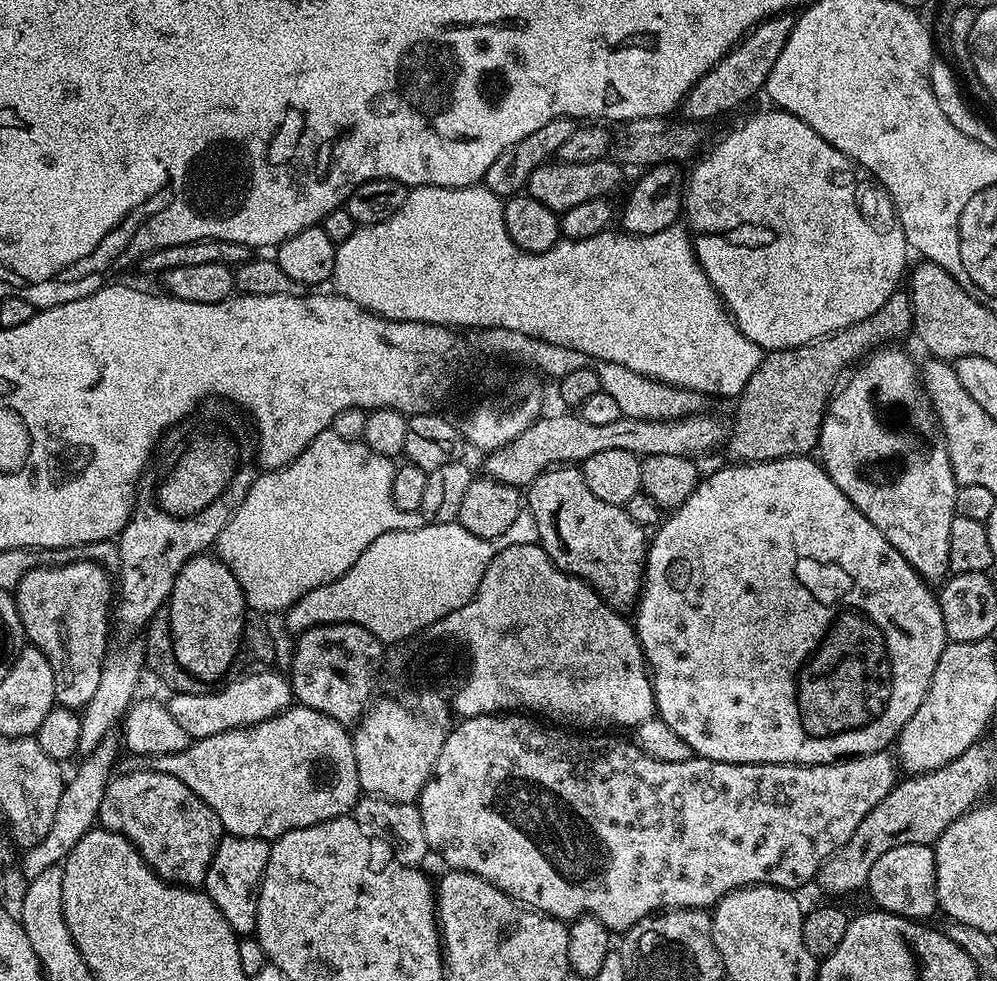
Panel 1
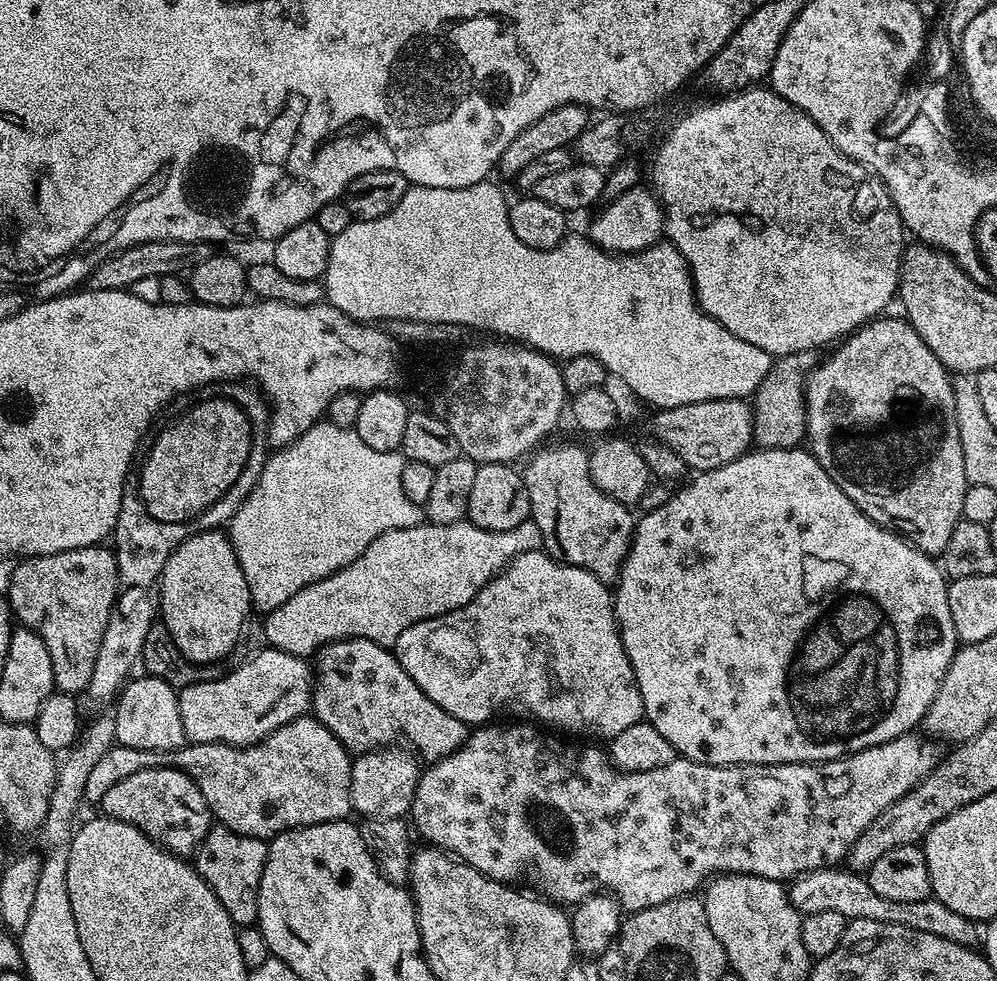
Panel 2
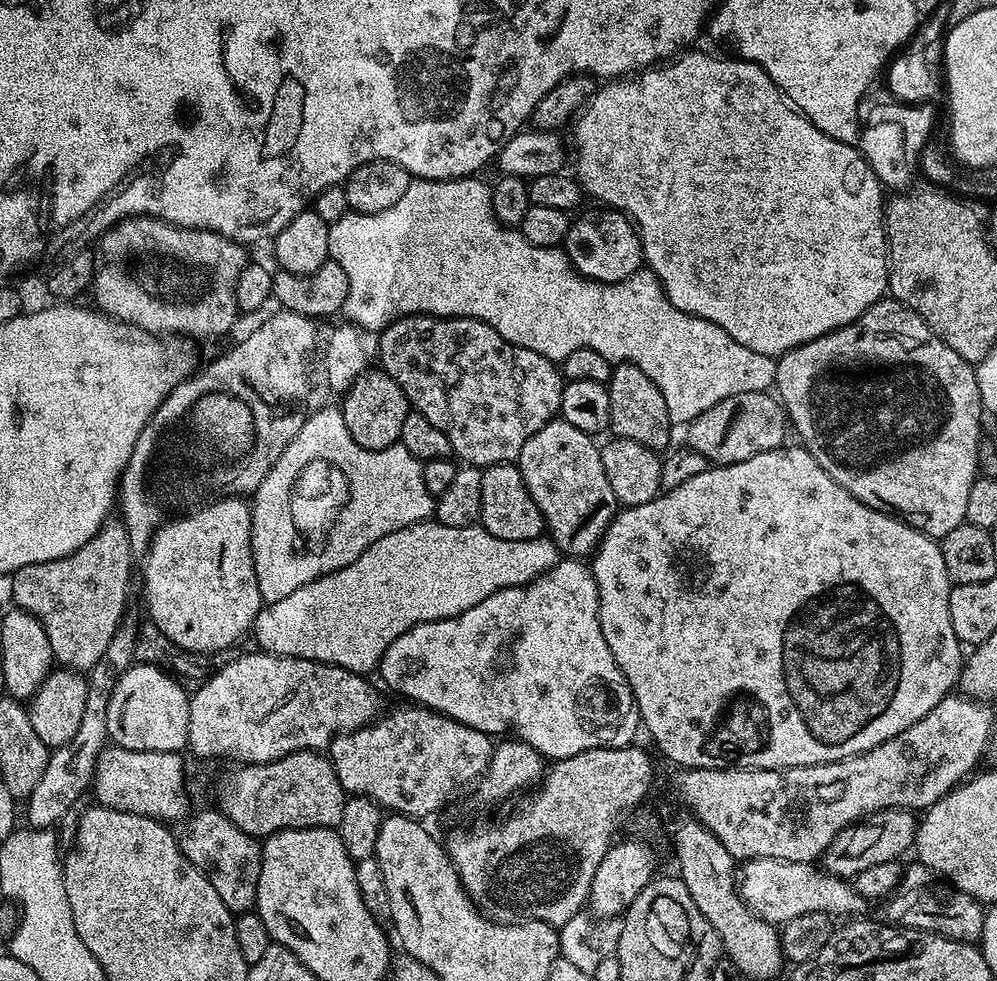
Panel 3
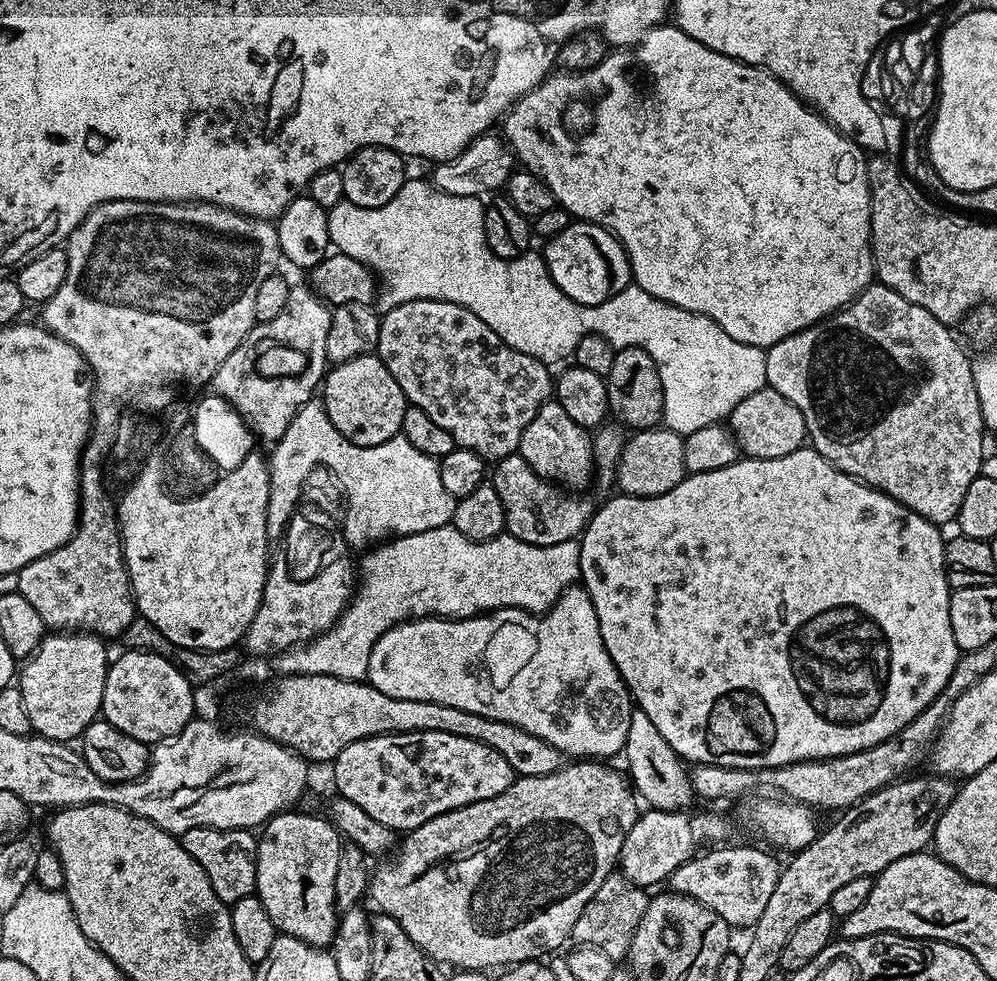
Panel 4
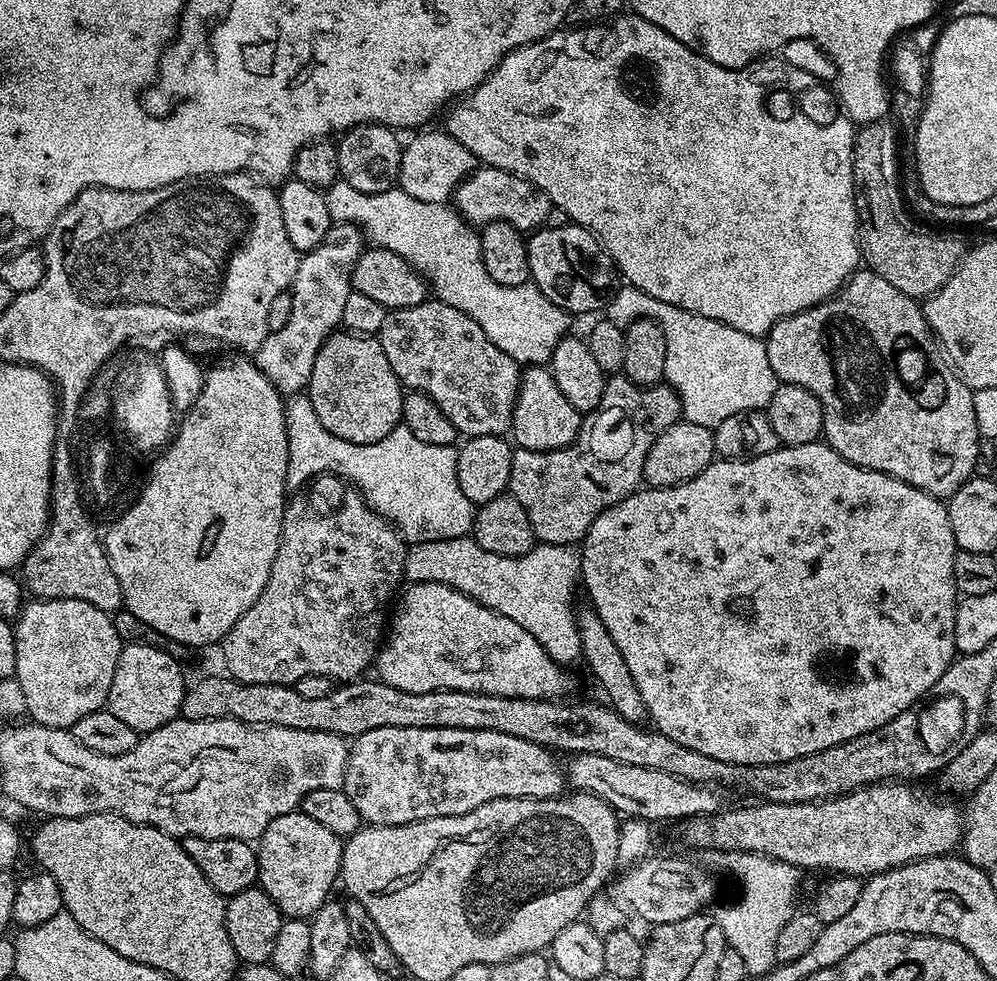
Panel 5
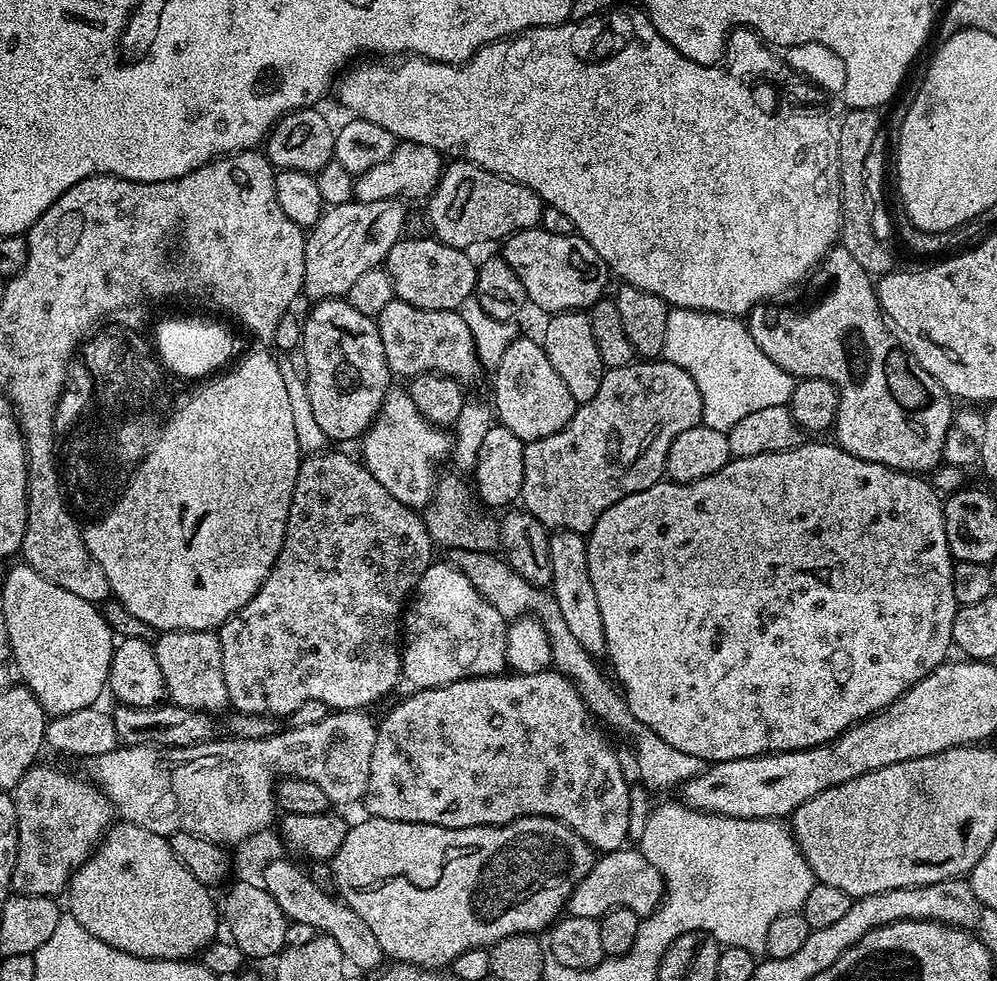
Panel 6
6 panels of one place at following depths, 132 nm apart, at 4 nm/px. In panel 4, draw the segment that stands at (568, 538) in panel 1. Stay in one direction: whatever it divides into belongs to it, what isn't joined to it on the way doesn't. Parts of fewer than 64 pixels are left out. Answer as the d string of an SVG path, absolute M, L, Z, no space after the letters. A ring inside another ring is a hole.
M555 398L544 404L535 418L522 430L522 442L518 449L518 455L526 458L535 472L543 480L551 480L557 486L563 486L568 490L580 490L592 480L594 473L594 440L589 429L578 426L574 418L562 410L562 406Z

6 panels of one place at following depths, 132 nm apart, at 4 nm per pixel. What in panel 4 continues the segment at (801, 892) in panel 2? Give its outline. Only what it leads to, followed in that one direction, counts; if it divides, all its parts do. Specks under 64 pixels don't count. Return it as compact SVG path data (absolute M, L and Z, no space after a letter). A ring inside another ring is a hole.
M716 846L708 850L705 856L693 855L692 859L676 869L674 880L680 883L680 895L688 896L702 906L714 910L714 914L718 914L718 918L725 920L733 929L748 930L756 923L762 910L766 910L766 902L770 902L770 894L774 894L782 864L771 856L771 851L763 847L728 847Z

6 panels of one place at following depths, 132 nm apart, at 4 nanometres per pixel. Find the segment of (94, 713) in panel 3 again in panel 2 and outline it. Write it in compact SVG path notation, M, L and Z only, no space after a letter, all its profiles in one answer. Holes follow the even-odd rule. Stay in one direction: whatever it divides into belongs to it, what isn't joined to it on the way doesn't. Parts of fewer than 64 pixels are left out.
M121 587L116 604L112 608L105 634L98 648L94 663L94 672L90 674L86 695L96 704L111 705L119 697L126 681L133 675L132 667L140 664L142 646L146 642L146 633L158 620L158 596L151 587Z

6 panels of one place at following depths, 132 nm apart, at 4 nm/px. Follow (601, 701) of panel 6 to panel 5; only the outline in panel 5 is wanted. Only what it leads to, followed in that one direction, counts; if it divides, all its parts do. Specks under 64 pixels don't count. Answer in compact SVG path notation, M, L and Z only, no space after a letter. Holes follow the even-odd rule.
M470 536L436 540L413 545L405 555L404 570L405 577L413 583L436 581L450 585L510 618L538 639L554 663L569 666L581 659L577 609L572 608L580 580L580 554L575 547L537 543L524 555L506 557L484 550Z

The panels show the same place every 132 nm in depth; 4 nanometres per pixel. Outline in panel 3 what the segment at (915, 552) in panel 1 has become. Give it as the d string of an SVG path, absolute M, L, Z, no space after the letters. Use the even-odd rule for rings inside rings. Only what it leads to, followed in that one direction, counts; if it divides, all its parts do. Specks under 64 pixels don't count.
M885 298L880 300L870 310L866 310L854 322L826 334L822 338L814 338L794 350L784 353L776 360L776 382L774 385L775 395L788 413L788 419L794 432L800 435L799 443L807 448L808 453L858 502L870 506L879 512L887 512L910 525L914 530L933 538L942 538L954 530L954 526L966 521L966 502L970 499L970 486L978 478L980 468L980 391L976 381L976 369L973 365L966 363L914 310L910 310L901 300Z

